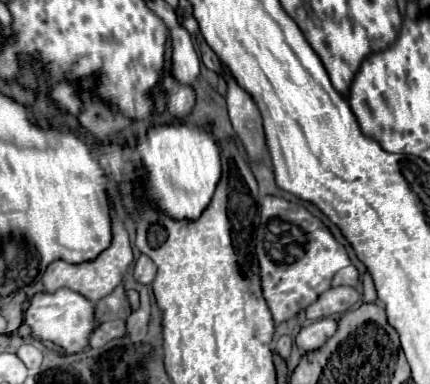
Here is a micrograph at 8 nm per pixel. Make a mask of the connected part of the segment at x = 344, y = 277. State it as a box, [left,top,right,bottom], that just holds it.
[332,266,358,286]

